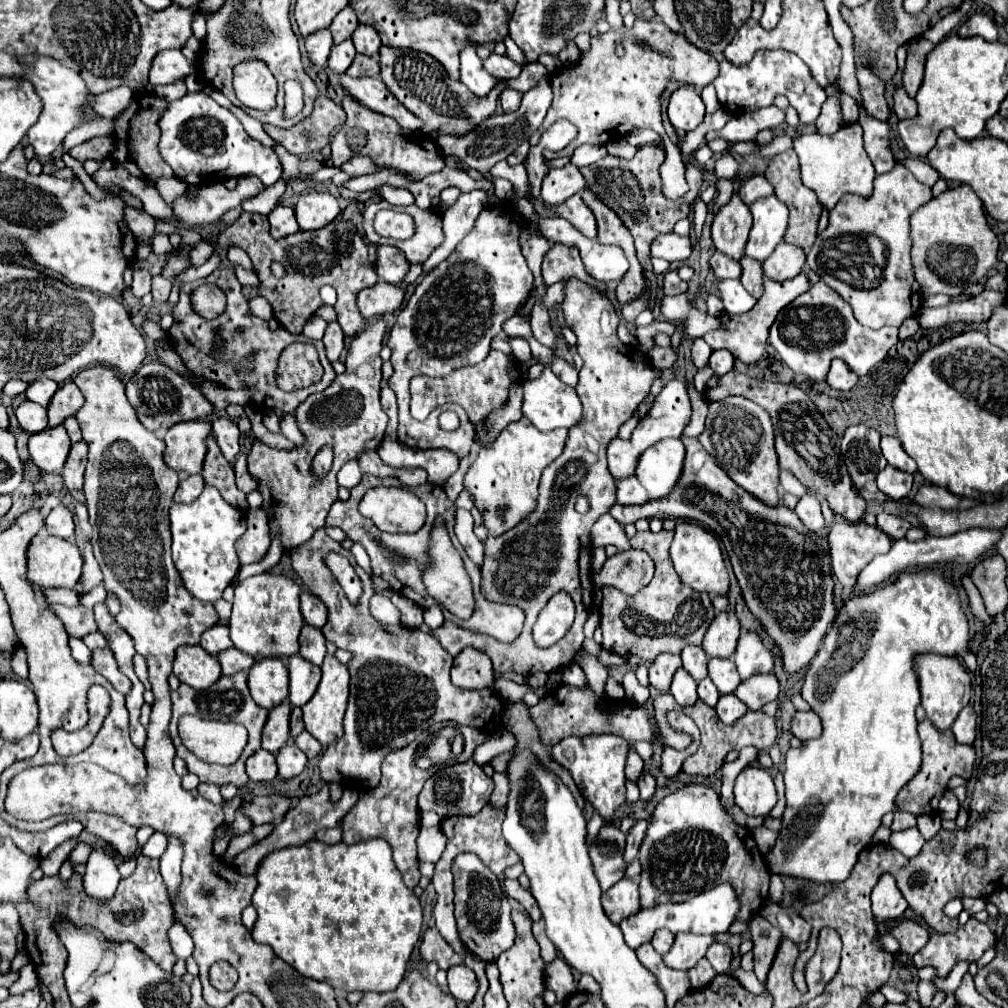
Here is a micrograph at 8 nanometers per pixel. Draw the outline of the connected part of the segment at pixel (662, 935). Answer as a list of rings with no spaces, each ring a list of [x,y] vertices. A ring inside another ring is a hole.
[[[659,929],[659,931],[655,931],[655,935],[653,935],[653,939],[651,939],[651,945],[653,945],[653,949],[655,949],[659,955],[665,955],[665,953],[671,949],[673,939],[675,939],[675,935],[673,935],[671,931]]]

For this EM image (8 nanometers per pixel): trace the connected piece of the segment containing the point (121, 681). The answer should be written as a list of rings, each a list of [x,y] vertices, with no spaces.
[[[95,649],[93,655],[91,655],[91,665],[93,665],[107,681],[111,681],[113,687],[115,687],[119,693],[123,693],[123,695],[129,693],[131,681],[119,671],[117,661],[115,661],[115,657],[113,657],[113,653],[111,653],[109,649]]]

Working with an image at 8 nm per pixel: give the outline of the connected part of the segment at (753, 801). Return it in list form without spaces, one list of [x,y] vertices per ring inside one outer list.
[[[745,767],[735,779],[733,793],[745,815],[767,815],[777,803],[773,777],[761,767]]]

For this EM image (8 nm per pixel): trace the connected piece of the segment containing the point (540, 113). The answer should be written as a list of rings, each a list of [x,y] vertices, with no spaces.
[[[541,79],[531,91],[527,91],[523,95],[521,107],[515,113],[501,113],[501,115],[493,115],[491,119],[485,119],[483,123],[479,123],[479,127],[475,127],[475,131],[469,131],[467,135],[441,135],[437,139],[439,149],[443,151],[443,155],[457,155],[459,159],[463,159],[471,169],[481,171],[487,179],[491,179],[489,169],[501,161],[507,159],[523,141],[529,139],[529,135],[535,133],[535,129],[539,129],[539,125],[543,123],[543,117],[551,105],[553,93],[551,93],[551,85],[549,79]]]

